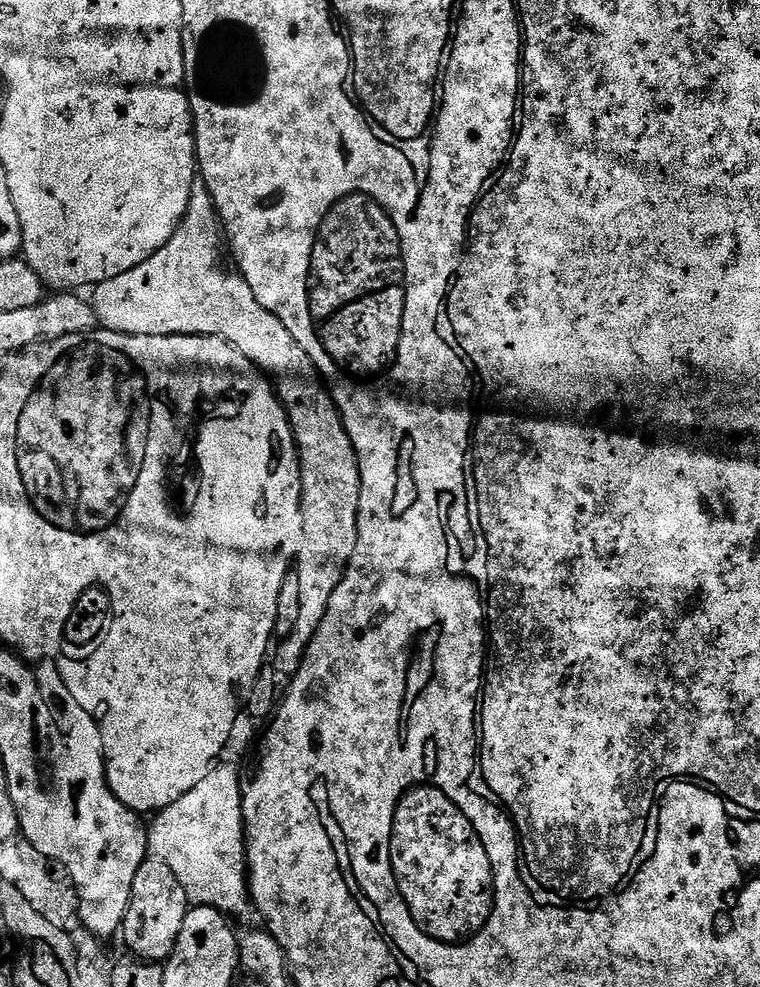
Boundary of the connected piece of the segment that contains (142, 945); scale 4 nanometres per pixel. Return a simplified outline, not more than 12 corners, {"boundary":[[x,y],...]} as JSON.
{"boundary":[[151,858],[134,874],[122,937],[167,960],[189,907],[182,882]]}

